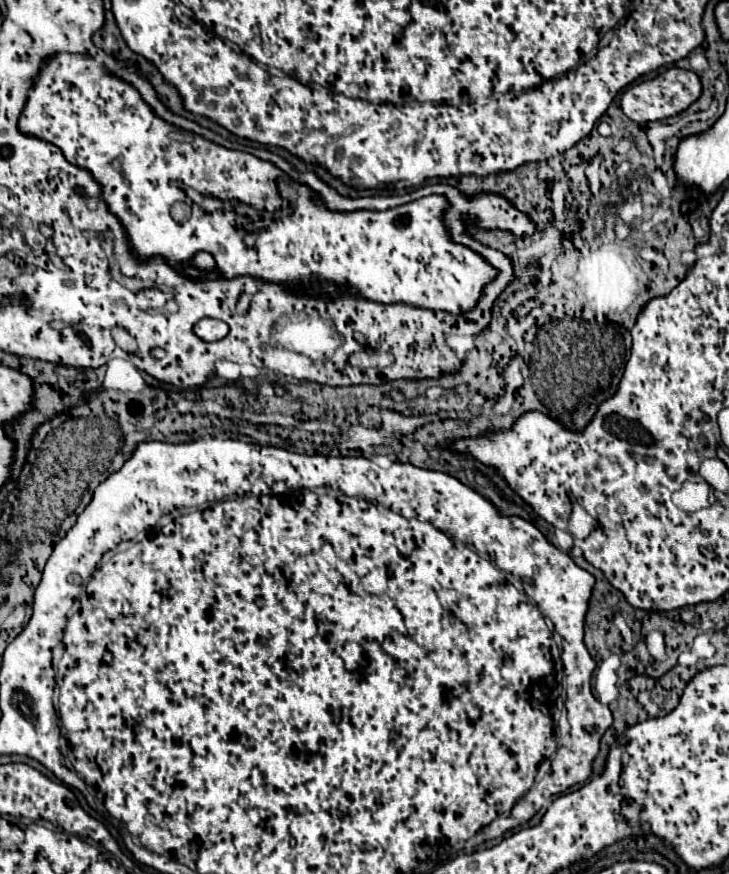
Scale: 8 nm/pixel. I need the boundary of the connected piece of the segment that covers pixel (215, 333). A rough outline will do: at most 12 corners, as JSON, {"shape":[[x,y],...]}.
{"shape":[[205,317],[198,321],[194,333],[200,339],[224,339],[228,325]]}

